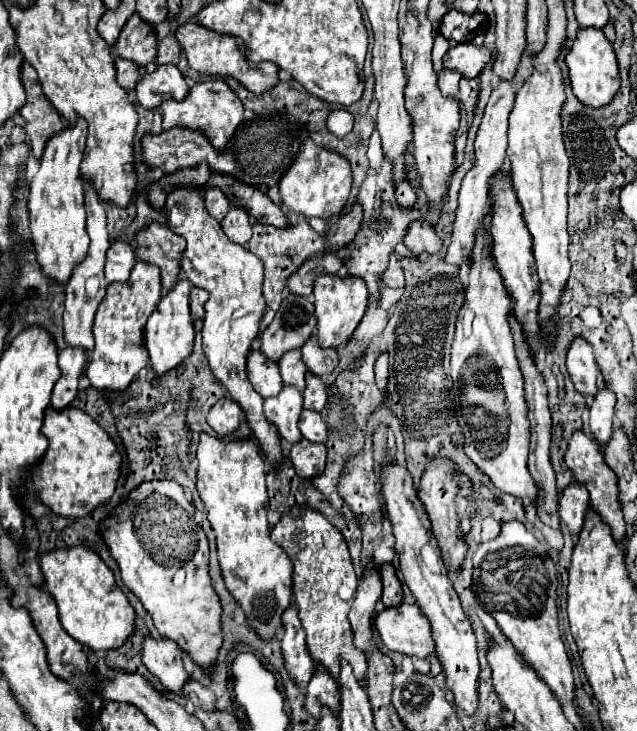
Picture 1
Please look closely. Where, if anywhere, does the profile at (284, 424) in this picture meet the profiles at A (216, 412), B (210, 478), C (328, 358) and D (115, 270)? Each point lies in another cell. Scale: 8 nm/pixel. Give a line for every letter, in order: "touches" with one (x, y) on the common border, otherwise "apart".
A: apart
B: apart
C: apart
D: apart

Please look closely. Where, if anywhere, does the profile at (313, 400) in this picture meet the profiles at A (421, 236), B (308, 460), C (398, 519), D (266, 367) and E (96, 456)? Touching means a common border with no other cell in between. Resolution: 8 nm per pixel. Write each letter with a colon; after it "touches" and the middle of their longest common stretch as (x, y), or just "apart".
A: apart
B: apart
C: apart
D: apart
E: apart

